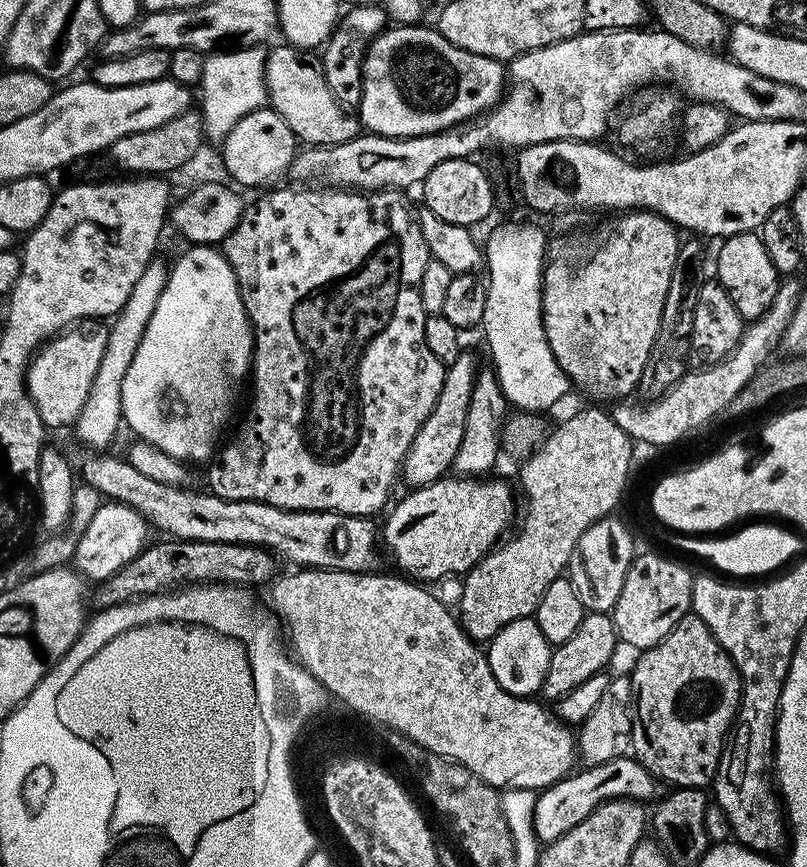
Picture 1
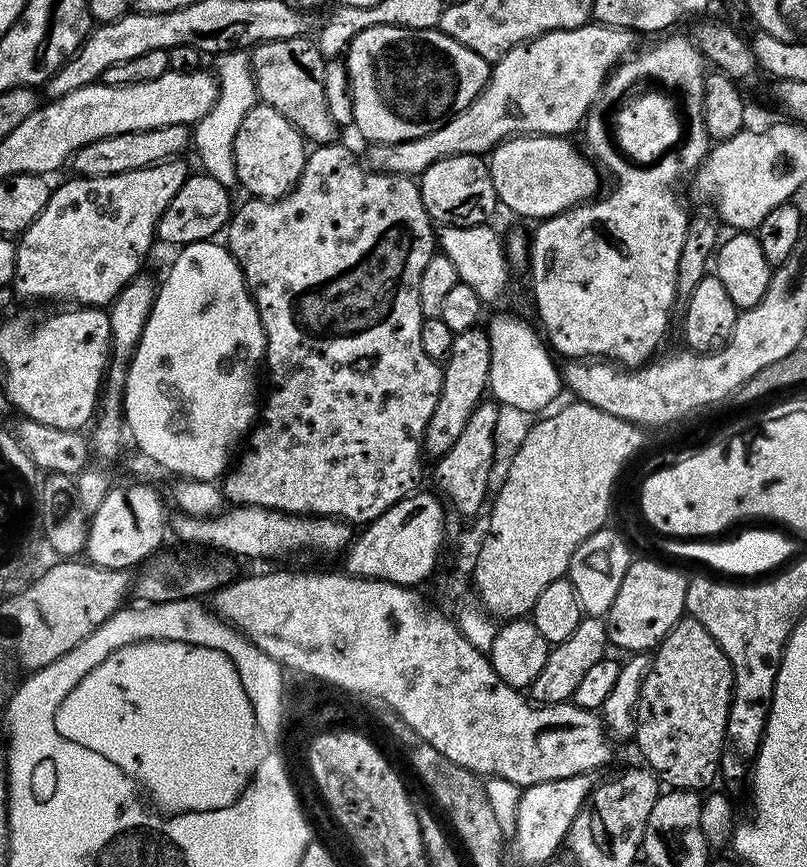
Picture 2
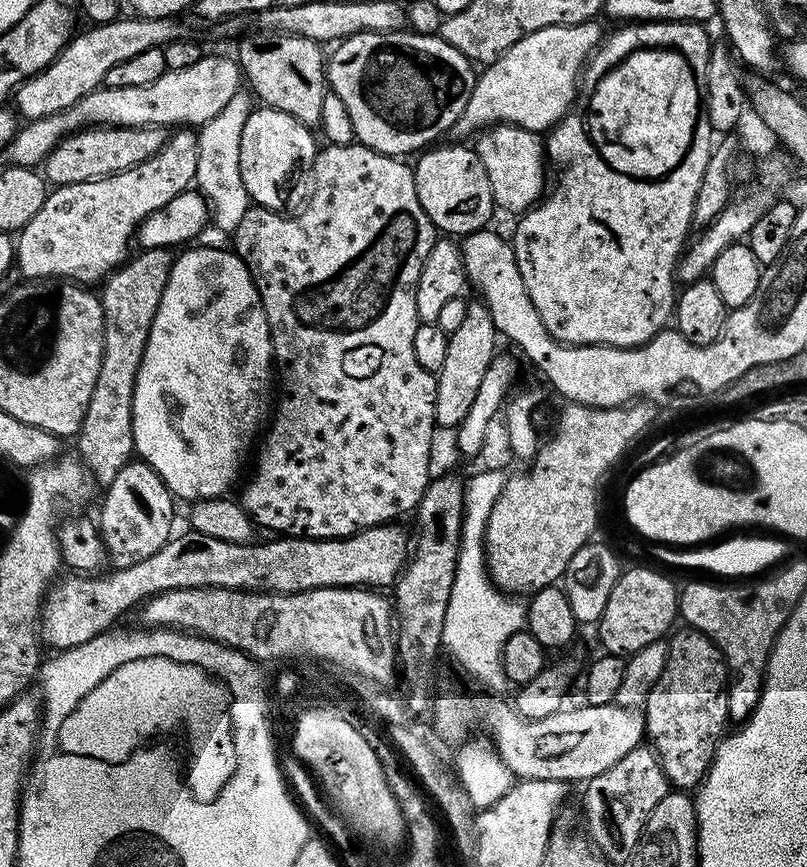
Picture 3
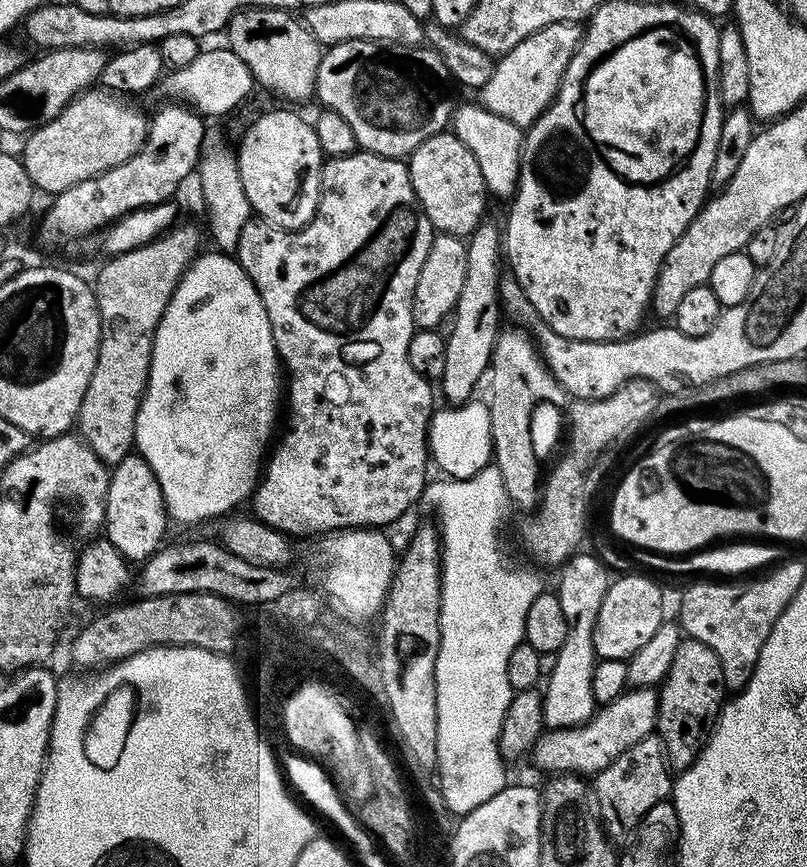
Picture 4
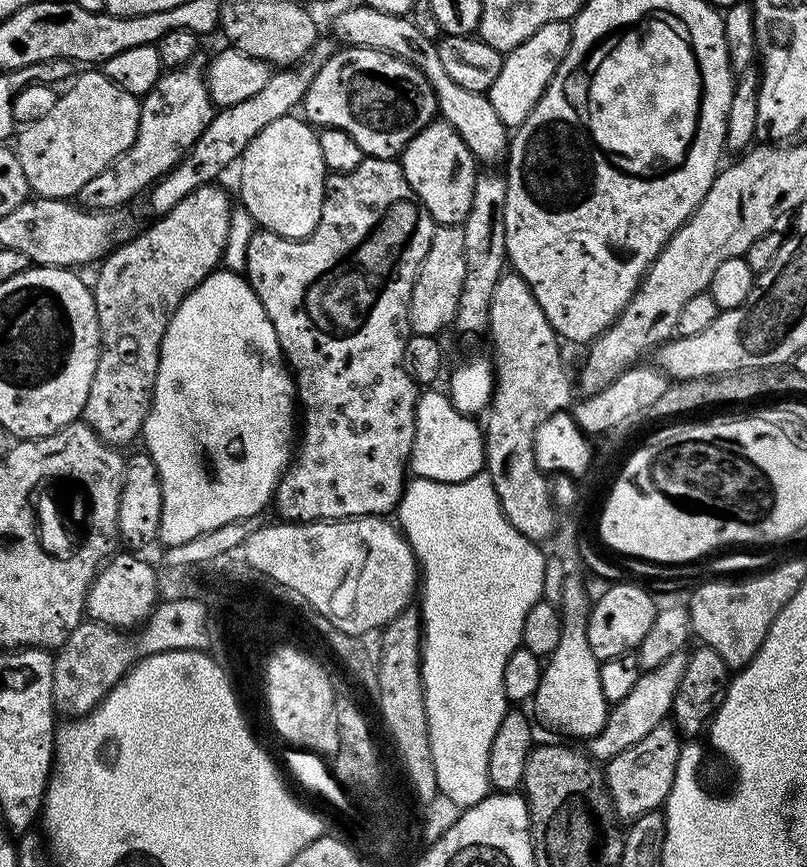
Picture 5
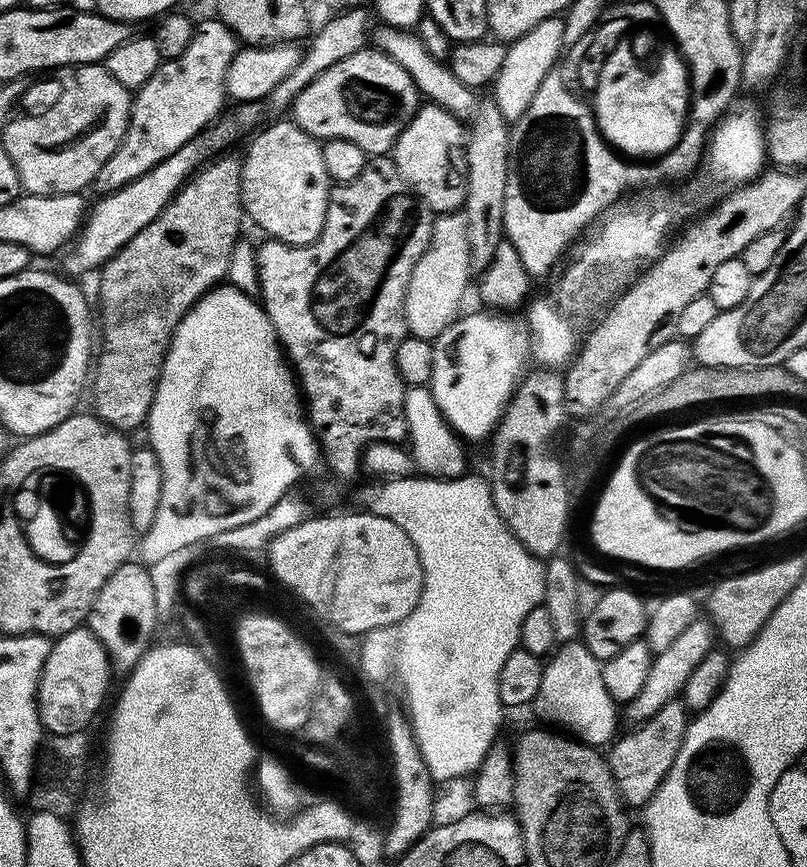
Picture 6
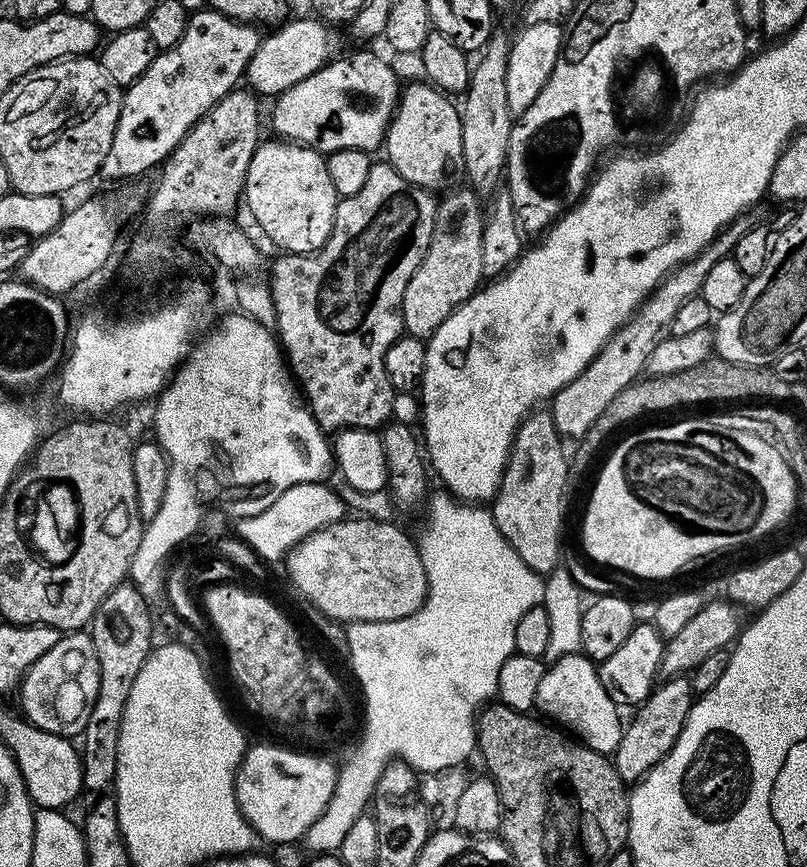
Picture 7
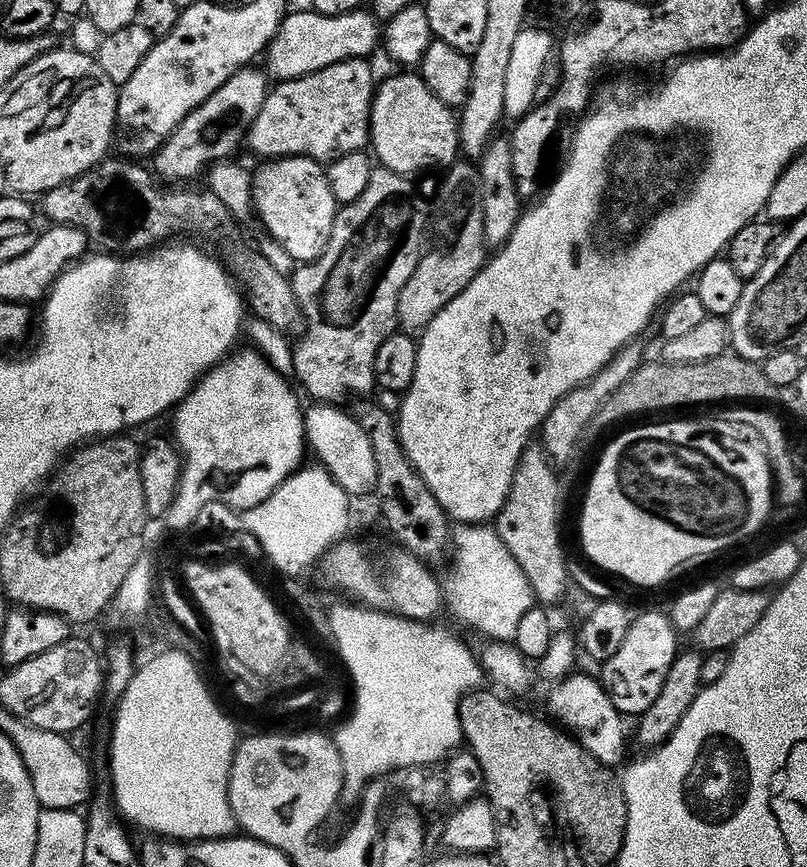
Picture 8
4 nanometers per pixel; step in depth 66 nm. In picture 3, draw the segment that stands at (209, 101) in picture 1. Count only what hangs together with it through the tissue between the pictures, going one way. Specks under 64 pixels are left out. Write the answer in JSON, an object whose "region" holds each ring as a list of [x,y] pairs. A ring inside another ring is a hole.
{"region":[[[237,92],[226,102],[226,106],[214,118],[201,125],[197,133],[198,165],[195,171],[195,185],[200,194],[209,203],[209,213],[213,225],[231,234],[242,222],[246,210],[252,206],[246,186],[242,183],[239,149],[242,128],[252,109],[251,97],[244,92]]]}

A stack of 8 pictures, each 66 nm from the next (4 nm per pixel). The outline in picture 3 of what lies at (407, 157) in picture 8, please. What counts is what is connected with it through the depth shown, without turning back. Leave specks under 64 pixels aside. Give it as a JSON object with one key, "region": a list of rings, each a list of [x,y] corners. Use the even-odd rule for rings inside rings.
{"region":[[[441,143],[421,151],[415,157],[412,173],[414,190],[418,190],[418,202],[422,202],[422,210],[426,210],[426,218],[430,218],[437,233],[463,238],[471,232],[489,227],[488,219],[494,213],[494,205],[490,194],[490,178],[486,178],[486,166],[482,166],[482,158],[478,158],[475,147],[468,145],[467,148],[464,145],[467,143],[456,143],[460,144]]]}

